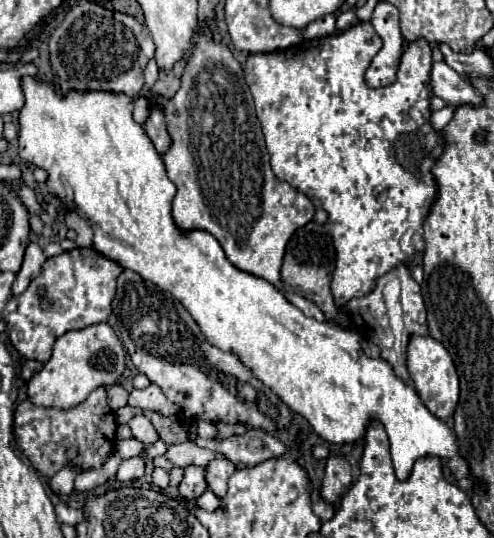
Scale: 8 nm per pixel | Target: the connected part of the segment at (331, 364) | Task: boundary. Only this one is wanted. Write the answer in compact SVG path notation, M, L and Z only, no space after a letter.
M28 76L22 80L22 88L24 88L24 94L26 94L26 104L24 104L24 108L20 110L20 118L18 118L18 122L20 122L20 156L22 156L24 160L28 160L28 162L32 162L32 164L36 164L36 166L48 170L48 190L50 190L54 196L58 196L68 208L72 208L72 210L76 210L80 216L86 216L86 218L88 218L88 222L92 224L92 230L94 230L94 248L96 248L100 254L104 254L106 258L118 262L122 268L140 274L144 280L148 280L148 282L160 286L162 290L170 292L176 300L180 300L182 306L192 314L192 318L196 320L196 324L200 326L200 330L206 334L206 338L208 338L210 344L214 344L214 346L218 346L218 348L222 348L222 350L230 350L230 352L238 354L240 360L252 370L252 374L254 374L262 384L266 384L274 394L278 394L296 414L304 416L304 418L308 420L308 424L318 432L318 436L324 438L326 442L334 442L334 444L354 444L354 442L360 442L360 440L364 440L364 436L366 436L370 424L372 424L372 422L380 422L380 424L386 428L386 434L388 434L388 438L390 438L390 454L392 454L396 478L398 478L400 482L408 480L408 476L410 476L410 472L412 472L412 466L414 466L414 462L416 462L418 458L434 456L434 458L440 458L442 462L446 462L446 466L448 466L448 470L452 472L452 476L454 476L454 480L456 480L456 484L458 484L460 490L466 490L466 492L474 490L474 484L478 484L478 482L476 482L476 478L472 478L472 472L468 470L468 464L464 462L464 458L460 458L460 448L458 448L458 442L456 442L456 434L448 428L448 424L446 424L444 420L436 418L436 416L422 404L422 400L420 400L416 388L404 384L404 382L394 374L394 370L392 370L392 366L390 366L388 362L384 362L382 358L374 360L374 358L368 358L366 354L362 354L360 336L358 336L356 332L344 330L344 328L334 326L334 324L330 324L330 322L318 322L318 320L314 320L314 318L304 316L304 314L302 314L296 306L292 306L270 282L266 282L266 280L262 280L262 278L256 278L256 276L252 276L252 274L246 274L246 272L234 268L234 266L228 262L228 258L226 258L222 246L218 244L218 240L216 240L212 234L208 234L208 232L204 232L204 230L180 232L180 230L176 228L176 224L174 224L174 220L172 220L172 198L176 196L176 186L174 186L172 180L166 176L164 162L162 162L160 154L156 152L154 144L152 144L150 138L144 134L142 126L136 124L136 122L132 120L132 108L134 108L132 98L128 98L128 96L124 96L124 94L110 94L110 92L88 92L88 94L84 94L84 96L78 94L78 92L70 92L68 96L60 96L54 88L50 88L50 86L46 86L46 84L40 84L36 78L28 78Z

